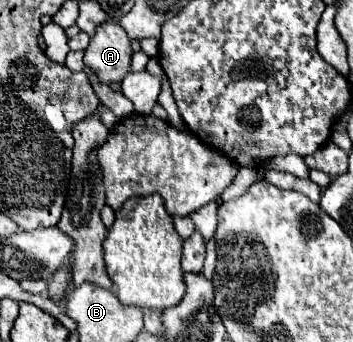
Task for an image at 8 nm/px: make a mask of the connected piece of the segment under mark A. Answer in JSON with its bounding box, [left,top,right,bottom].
[85,21,131,85]

